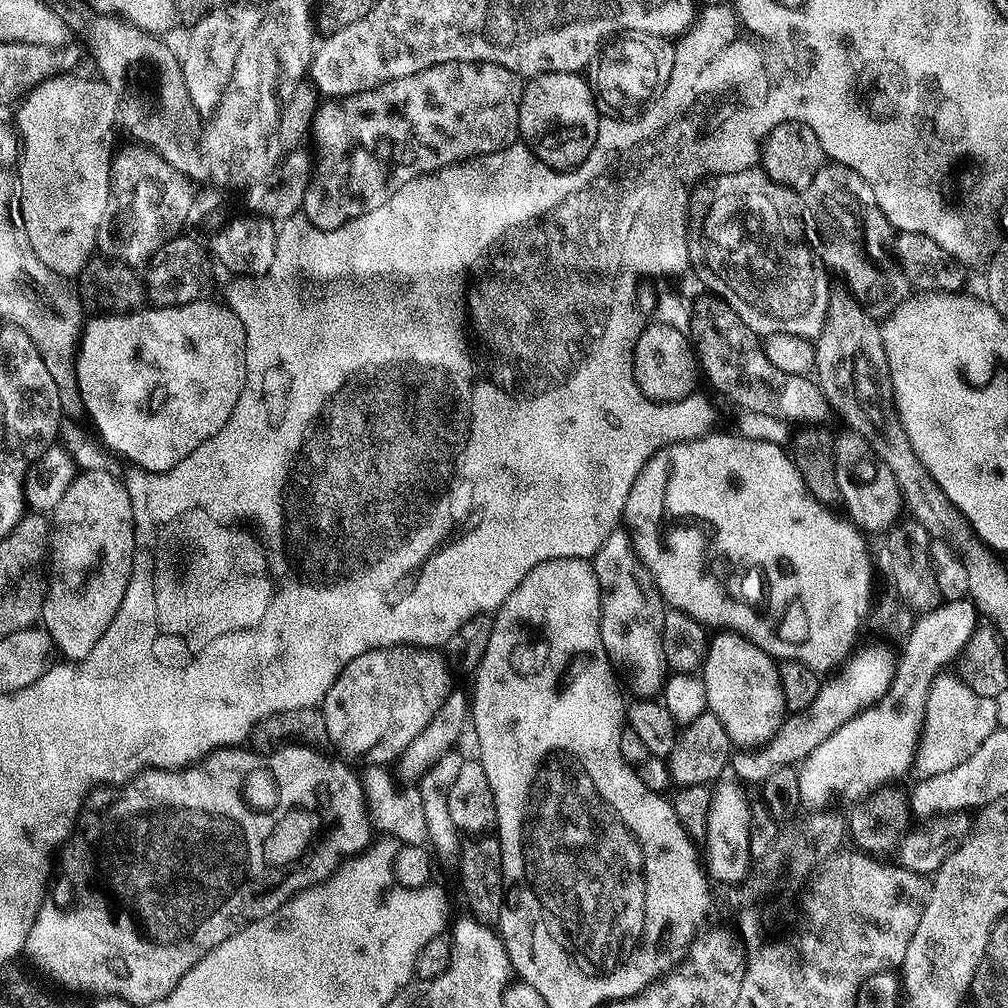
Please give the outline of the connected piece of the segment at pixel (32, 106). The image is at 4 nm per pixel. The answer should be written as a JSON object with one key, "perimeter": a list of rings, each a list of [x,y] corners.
{"perimeter":[[[80,75],[55,76],[46,82],[42,82],[34,91],[29,92],[27,96],[23,97],[15,109],[17,112],[14,132],[19,139],[19,159],[14,168],[14,180],[18,185],[18,220],[19,223],[24,225],[34,254],[38,254],[38,258],[42,258],[42,262],[45,266],[50,266],[50,270],[54,270],[58,275],[65,278],[79,277],[80,271],[88,265],[89,260],[92,259],[97,251],[96,235],[98,234],[98,226],[102,222],[102,214],[106,214],[106,202],[110,194],[112,157],[114,149],[117,147],[117,129],[115,127],[113,127],[114,129],[108,128],[107,122],[104,121],[104,92],[106,93],[106,85],[103,79],[87,80],[86,77]]]}

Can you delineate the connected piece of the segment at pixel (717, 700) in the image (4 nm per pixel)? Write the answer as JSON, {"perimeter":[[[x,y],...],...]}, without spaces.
{"perimeter":[[[720,630],[713,636],[716,637],[713,640],[711,637],[707,641],[702,663],[702,679],[708,703],[707,711],[715,714],[718,722],[726,726],[726,734],[731,738],[733,745],[741,749],[752,749],[764,745],[786,717],[777,661],[767,656],[758,646],[754,646],[754,642],[750,642],[744,636],[731,630]]]}

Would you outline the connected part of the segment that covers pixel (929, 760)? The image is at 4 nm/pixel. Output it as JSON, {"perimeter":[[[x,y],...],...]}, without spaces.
{"perimeter":[[[943,672],[936,676],[931,684],[926,700],[926,714],[923,718],[923,730],[920,732],[919,746],[912,764],[913,777],[924,779],[952,770],[978,750],[982,744],[1000,726],[998,720],[999,704],[993,697],[975,694],[959,675]]]}

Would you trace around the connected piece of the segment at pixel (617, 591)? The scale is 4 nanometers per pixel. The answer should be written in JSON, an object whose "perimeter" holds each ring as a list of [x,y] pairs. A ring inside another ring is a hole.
{"perimeter":[[[627,531],[610,533],[590,563],[600,588],[602,646],[615,663],[617,660],[620,664],[633,664],[636,667],[632,688],[641,697],[651,697],[663,687],[666,679],[666,665],[660,645],[666,605],[660,591],[656,589],[648,567],[640,563],[640,555],[634,550],[632,537]]]}

